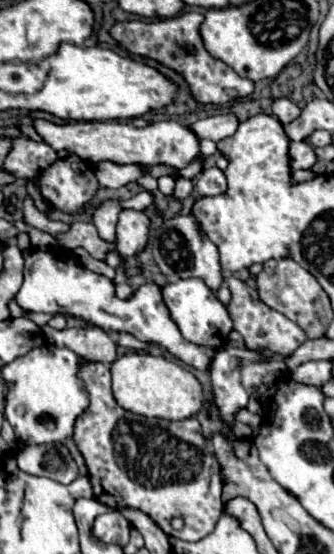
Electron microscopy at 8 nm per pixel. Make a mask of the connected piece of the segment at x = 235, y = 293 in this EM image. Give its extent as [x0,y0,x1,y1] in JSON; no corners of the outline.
[227,276,307,355]

